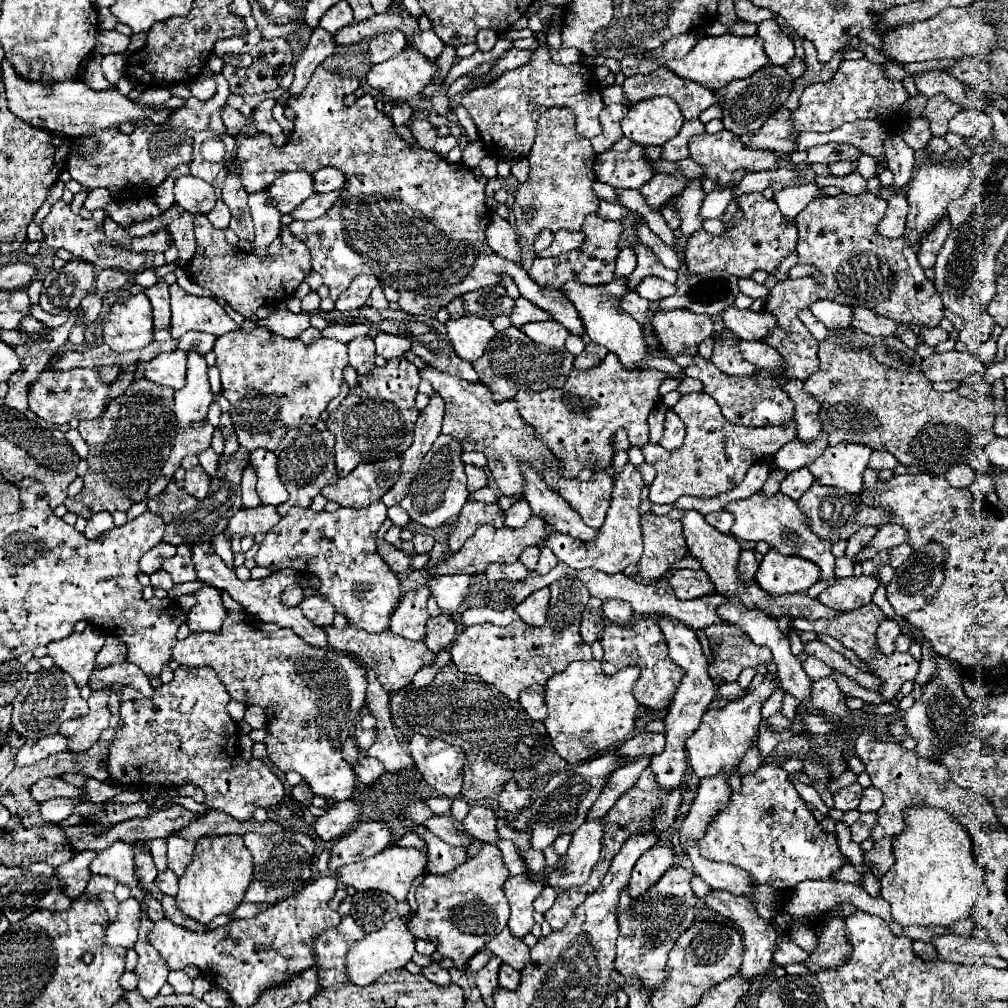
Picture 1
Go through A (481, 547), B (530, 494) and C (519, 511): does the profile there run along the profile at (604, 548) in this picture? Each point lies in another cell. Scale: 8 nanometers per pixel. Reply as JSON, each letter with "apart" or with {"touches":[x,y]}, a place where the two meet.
{"A":{"touches":[546,537]},"B":{"touches":[575,538]},"C":"apart"}

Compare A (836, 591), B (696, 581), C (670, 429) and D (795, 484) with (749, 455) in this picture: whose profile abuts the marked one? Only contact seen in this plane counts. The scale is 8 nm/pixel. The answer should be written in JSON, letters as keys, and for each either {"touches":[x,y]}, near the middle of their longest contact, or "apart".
{"A":"apart","B":"apart","C":{"touches":[684,435]},"D":"apart"}

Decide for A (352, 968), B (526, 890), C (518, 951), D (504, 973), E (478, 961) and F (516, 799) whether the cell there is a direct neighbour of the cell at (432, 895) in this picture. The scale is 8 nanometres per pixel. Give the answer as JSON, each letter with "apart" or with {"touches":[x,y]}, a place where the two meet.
{"A":{"touches":[410,931]},"B":{"touches":[507,900]},"C":{"touches":[493,937]},"D":"apart","E":{"touches":[471,956]},"F":"apart"}

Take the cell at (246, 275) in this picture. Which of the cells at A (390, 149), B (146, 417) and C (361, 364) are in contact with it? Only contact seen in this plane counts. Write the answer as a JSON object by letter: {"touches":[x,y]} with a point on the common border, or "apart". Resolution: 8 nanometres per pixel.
{"A":{"touches":[303,243]},"B":"apart","C":"apart"}

